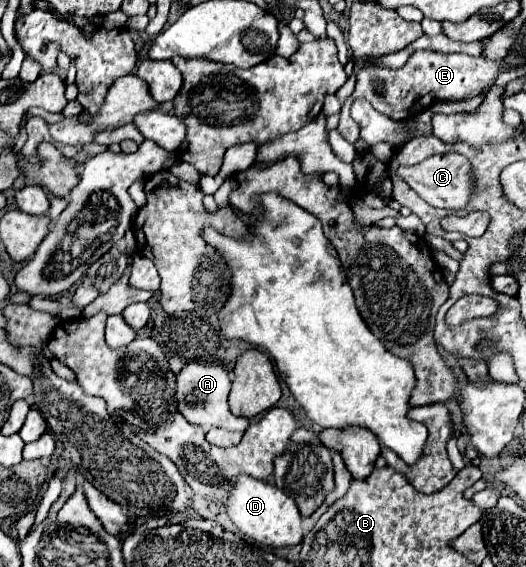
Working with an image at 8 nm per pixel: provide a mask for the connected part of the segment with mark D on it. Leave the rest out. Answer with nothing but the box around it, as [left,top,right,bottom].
[227,475,305,549]

